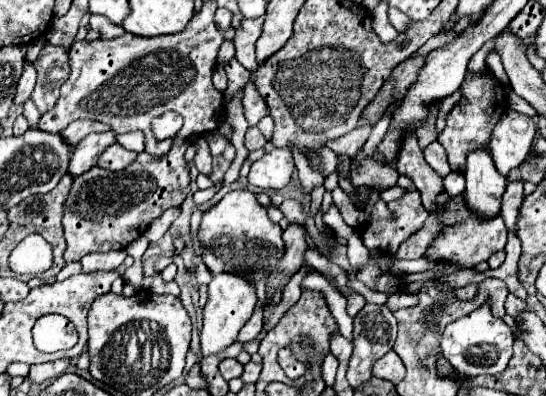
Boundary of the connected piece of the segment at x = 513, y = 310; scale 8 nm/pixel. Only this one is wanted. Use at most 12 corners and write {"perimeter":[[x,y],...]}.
{"perimeter":[[512,293],[506,297],[506,313],[516,317],[526,303]]}

